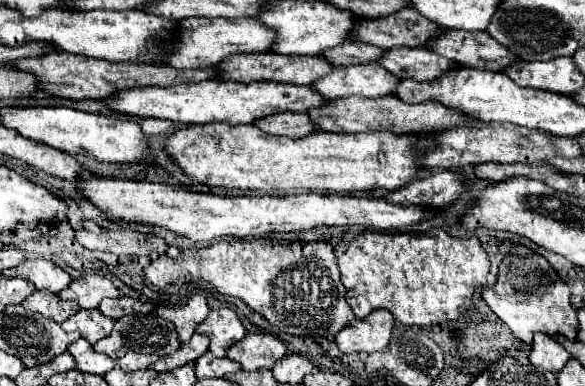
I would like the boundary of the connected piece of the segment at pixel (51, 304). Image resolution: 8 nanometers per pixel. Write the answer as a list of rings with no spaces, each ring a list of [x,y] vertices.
[[[45,290],[43,292],[33,292],[29,298],[25,298],[25,302],[21,302],[21,306],[25,306],[27,310],[43,314],[43,316],[55,320],[57,324],[71,318],[79,310],[77,302],[63,302],[57,294],[45,292]]]

